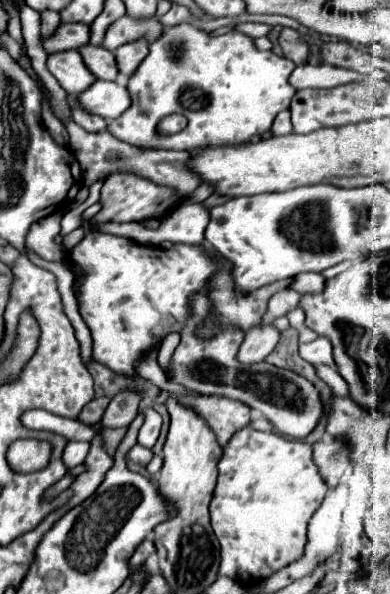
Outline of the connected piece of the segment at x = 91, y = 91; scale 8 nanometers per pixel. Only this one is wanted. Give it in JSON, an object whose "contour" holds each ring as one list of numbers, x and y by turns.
{"contour":[[94,81,86,91,76,95,76,103,92,115,104,119,116,119,130,105,130,95,122,83,116,81]]}

